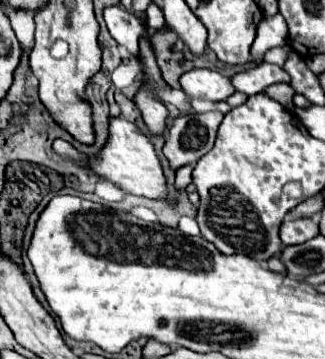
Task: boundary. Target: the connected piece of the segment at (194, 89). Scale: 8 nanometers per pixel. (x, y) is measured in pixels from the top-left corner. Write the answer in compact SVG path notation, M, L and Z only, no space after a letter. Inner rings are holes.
M201 68L185 72L181 76L181 86L183 92L187 92L189 96L193 98L201 96L211 102L227 100L235 92L235 86L229 82L227 76L221 76L215 70L201 70Z

